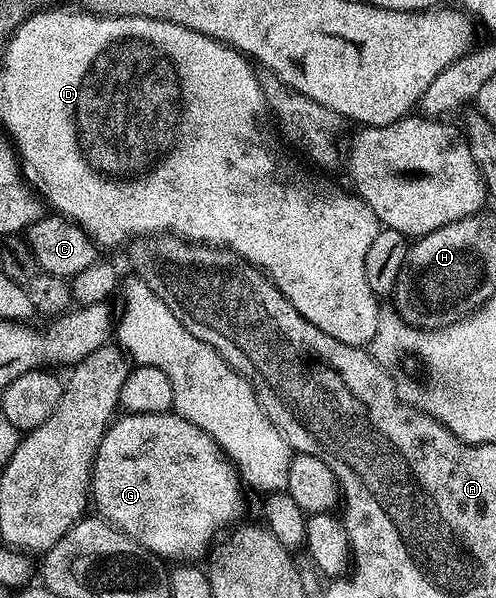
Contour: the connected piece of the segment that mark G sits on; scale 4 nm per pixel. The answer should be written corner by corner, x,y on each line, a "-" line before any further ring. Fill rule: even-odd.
172,411
159,414
135,412
122,417
122,420
117,418
110,423
97,447
91,473
92,503
97,503
101,511
98,513
114,528
127,533
135,543
143,545
162,561
197,562
201,555
202,559
210,551
220,528
228,529
240,521
237,519
245,508
242,477
215,438
187,422
187,418

